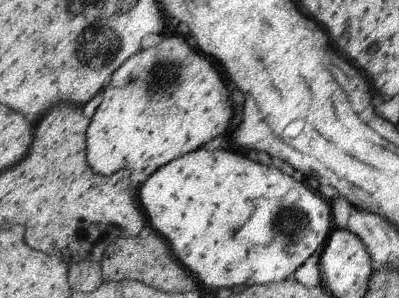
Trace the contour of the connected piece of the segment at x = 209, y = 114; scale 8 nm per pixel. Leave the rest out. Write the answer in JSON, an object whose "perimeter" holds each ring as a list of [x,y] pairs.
{"perimeter":[[[161,44],[141,50],[125,60],[112,78],[111,86],[103,92],[103,104],[88,132],[88,158],[93,168],[104,176],[113,176],[125,169],[161,168],[221,136],[233,118],[229,90],[213,62],[203,54],[197,56],[197,60],[175,62],[175,66],[183,66],[181,70],[191,74],[181,76],[181,82],[177,80],[173,92],[149,92],[147,80],[139,78],[139,72],[149,72],[149,68],[159,60],[159,50],[163,50]]]}

